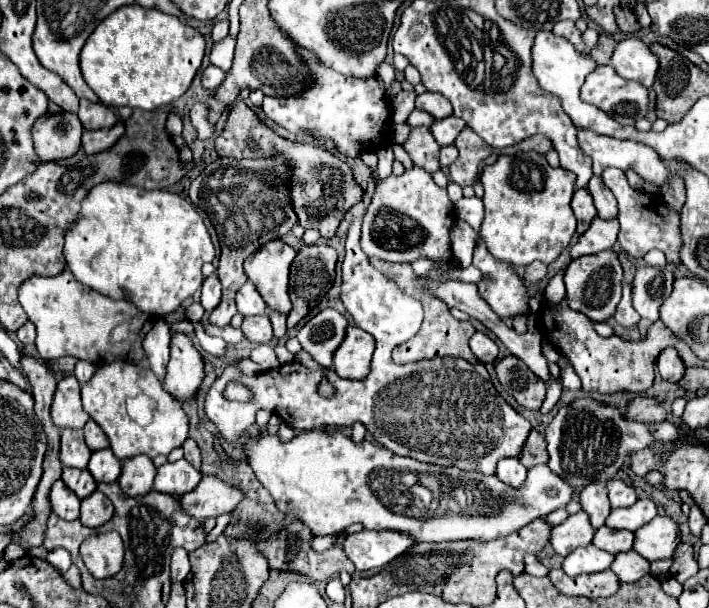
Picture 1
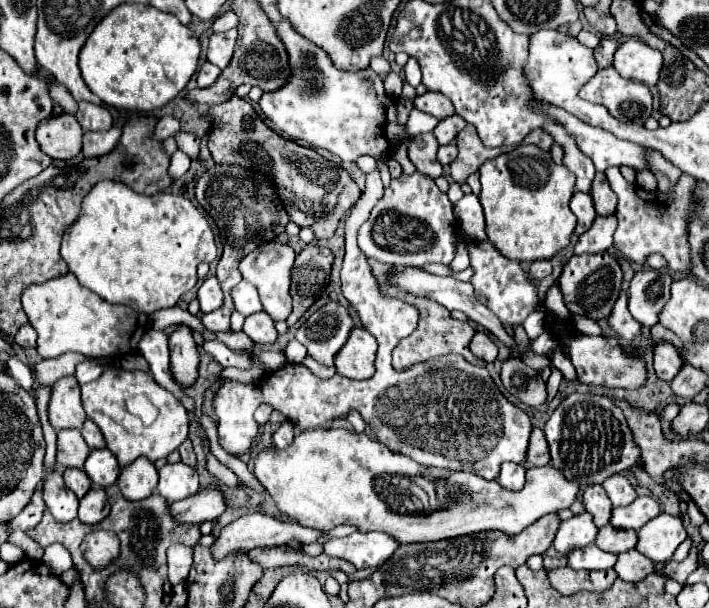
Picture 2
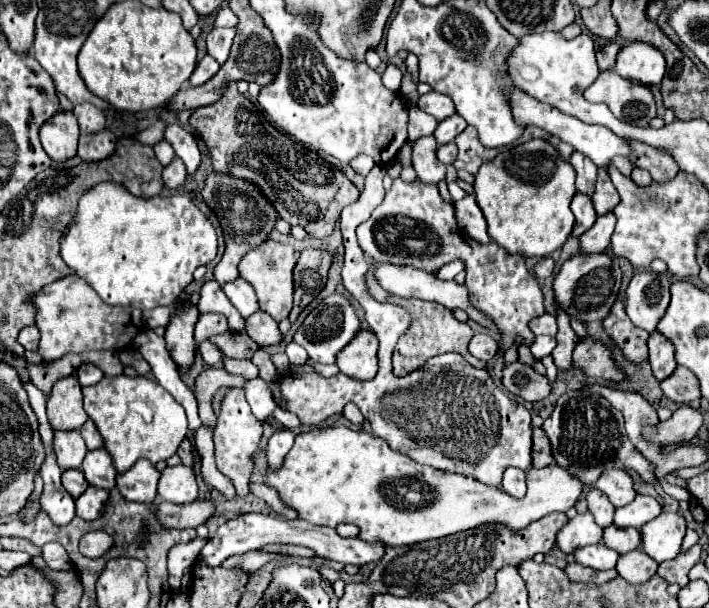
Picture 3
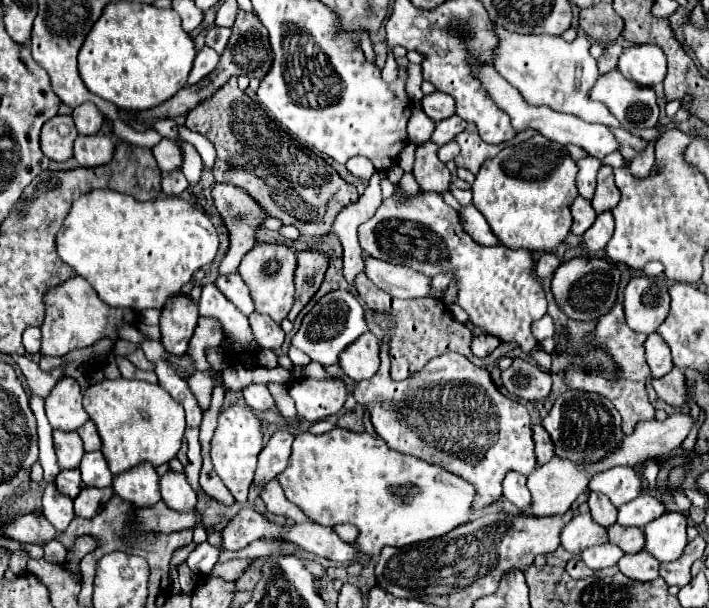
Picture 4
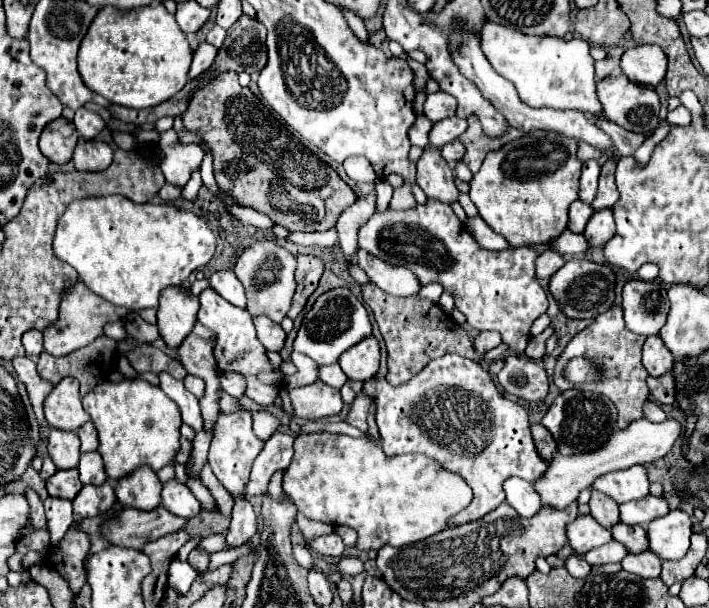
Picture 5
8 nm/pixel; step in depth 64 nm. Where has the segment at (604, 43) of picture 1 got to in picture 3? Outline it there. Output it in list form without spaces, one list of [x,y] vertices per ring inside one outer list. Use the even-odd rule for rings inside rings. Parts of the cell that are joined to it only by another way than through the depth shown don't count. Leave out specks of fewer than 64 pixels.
[[[608,42],[604,44],[598,52],[596,52],[596,58],[598,58],[598,68],[604,72],[604,70],[612,70],[614,64],[616,64],[616,56],[620,52],[620,44],[618,42]]]

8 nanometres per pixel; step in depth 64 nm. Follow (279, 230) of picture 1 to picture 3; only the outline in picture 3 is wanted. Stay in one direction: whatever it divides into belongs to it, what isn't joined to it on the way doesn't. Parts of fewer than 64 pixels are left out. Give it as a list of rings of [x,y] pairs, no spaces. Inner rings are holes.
[[[212,172],[206,178],[202,196],[204,196],[204,202],[218,216],[220,226],[224,230],[224,240],[226,240],[226,252],[224,252],[222,260],[218,262],[218,266],[214,268],[214,278],[220,284],[232,282],[238,278],[240,258],[266,240],[266,236],[274,230],[274,220],[278,218],[278,214],[272,210],[272,206],[268,206],[268,200],[260,194],[260,190],[256,190],[256,186],[252,186],[248,182],[240,182],[228,174]],[[200,314],[200,320],[196,324],[196,332],[194,332],[194,342],[196,348],[204,342],[210,340],[216,334],[224,334],[228,332],[228,324],[224,322],[222,314]]]

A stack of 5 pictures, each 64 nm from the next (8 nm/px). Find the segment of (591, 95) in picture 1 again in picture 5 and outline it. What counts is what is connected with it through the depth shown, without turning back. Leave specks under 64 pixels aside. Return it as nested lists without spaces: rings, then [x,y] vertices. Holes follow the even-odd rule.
[[[610,74],[604,80],[598,80],[598,98],[602,102],[604,108],[604,116],[612,122],[616,122],[618,126],[632,130],[632,132],[640,132],[640,134],[652,134],[660,122],[658,112],[660,112],[660,100],[655,89],[642,88],[636,86],[634,82],[630,82],[624,74]]]

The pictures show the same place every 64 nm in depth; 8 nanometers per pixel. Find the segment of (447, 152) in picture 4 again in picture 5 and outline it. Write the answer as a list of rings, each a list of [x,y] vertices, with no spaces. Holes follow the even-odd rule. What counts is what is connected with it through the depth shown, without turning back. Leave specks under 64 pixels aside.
[[[454,140],[454,142],[448,142],[444,148],[440,148],[440,152],[442,152],[442,158],[446,162],[450,162],[450,160],[458,162],[458,160],[462,160],[466,148],[464,148],[464,144],[460,140]]]

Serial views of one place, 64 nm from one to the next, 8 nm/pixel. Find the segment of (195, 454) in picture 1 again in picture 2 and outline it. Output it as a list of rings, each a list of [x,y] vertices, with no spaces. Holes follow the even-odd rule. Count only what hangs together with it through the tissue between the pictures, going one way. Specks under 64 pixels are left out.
[[[186,440],[180,448],[178,448],[180,456],[182,456],[182,462],[188,464],[188,466],[194,466],[196,464],[196,456],[194,456],[194,450],[192,450],[192,442]]]

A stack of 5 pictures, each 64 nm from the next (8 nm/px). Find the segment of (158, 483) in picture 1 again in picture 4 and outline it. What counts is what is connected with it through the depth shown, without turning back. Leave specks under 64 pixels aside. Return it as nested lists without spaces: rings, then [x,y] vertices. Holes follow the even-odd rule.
[[[168,472],[166,476],[162,476],[160,492],[162,492],[162,500],[166,502],[168,508],[172,508],[176,512],[194,512],[198,496],[186,482],[184,474]]]

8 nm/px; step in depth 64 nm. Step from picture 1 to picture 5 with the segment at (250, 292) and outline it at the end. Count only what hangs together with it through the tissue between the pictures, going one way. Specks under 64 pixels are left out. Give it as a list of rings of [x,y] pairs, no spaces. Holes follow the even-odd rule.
[[[216,270],[210,276],[210,288],[216,290],[224,300],[238,308],[246,308],[246,298],[244,298],[244,286],[236,278],[232,270]]]

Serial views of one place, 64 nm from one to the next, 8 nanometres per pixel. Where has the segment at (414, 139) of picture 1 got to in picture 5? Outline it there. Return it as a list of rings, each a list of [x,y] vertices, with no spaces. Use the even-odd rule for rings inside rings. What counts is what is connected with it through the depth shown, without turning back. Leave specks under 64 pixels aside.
[[[428,146],[416,166],[418,166],[416,182],[426,192],[428,198],[444,202],[444,204],[458,202],[460,192],[454,184],[454,174],[448,168],[446,160],[440,156],[438,148]]]

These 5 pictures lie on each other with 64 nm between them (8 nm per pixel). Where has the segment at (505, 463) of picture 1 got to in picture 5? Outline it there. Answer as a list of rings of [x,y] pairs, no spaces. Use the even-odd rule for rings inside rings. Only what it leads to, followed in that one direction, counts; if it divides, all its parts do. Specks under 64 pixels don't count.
[[[508,478],[508,482],[504,482],[504,492],[506,492],[506,502],[522,518],[532,518],[542,508],[540,496],[530,482],[524,482],[520,478]]]

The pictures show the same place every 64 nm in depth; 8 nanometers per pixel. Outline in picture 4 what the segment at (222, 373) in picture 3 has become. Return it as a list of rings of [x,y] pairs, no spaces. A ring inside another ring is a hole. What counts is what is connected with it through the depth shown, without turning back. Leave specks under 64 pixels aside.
[[[194,372],[188,378],[188,386],[190,386],[192,394],[196,396],[196,400],[198,400],[198,404],[200,404],[202,410],[208,406],[208,400],[210,400],[210,392],[212,392],[212,384],[210,382],[214,382],[210,374],[196,374]]]

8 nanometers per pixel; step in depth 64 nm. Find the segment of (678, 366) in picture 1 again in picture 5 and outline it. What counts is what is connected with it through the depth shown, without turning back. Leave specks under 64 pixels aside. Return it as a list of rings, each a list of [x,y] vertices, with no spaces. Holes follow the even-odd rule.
[[[660,336],[646,338],[646,342],[642,346],[642,364],[644,364],[644,368],[648,370],[650,376],[662,376],[662,374],[672,370],[674,358],[666,350]]]

